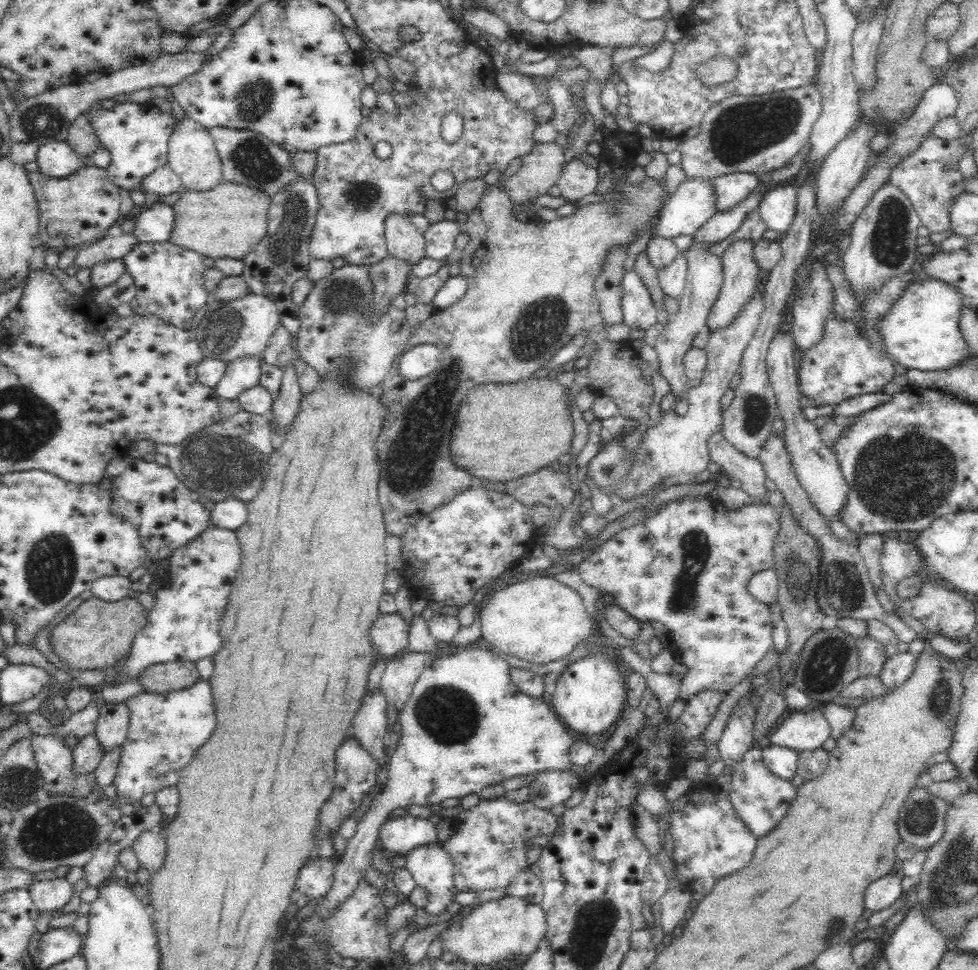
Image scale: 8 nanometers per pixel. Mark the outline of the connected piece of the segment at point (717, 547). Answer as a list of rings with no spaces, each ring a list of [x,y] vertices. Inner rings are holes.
[[[779,490],[772,492],[771,500],[766,504],[752,503],[744,505],[736,510],[728,509],[718,499],[711,499],[708,496],[699,497],[681,497],[676,500],[668,501],[660,507],[657,513],[652,516],[644,517],[636,524],[629,525],[627,528],[612,534],[602,544],[594,547],[590,556],[586,556],[579,563],[580,577],[586,585],[596,589],[603,597],[609,598],[616,605],[620,606],[630,617],[636,620],[647,622],[649,620],[661,622],[668,631],[672,642],[678,648],[678,662],[686,666],[687,671],[684,679],[680,683],[679,699],[686,702],[702,690],[718,691],[727,694],[732,691],[739,683],[744,680],[751,670],[766,656],[766,652],[773,648],[773,627],[770,611],[766,603],[753,598],[746,589],[748,578],[752,578],[756,572],[768,570],[775,566],[773,558],[773,547],[776,538],[782,526],[782,512],[784,512],[783,495]]]

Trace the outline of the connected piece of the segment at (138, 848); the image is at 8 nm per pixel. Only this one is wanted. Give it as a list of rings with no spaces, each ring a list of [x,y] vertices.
[[[144,830],[131,844],[139,864],[153,873],[163,863],[167,842],[162,831]]]

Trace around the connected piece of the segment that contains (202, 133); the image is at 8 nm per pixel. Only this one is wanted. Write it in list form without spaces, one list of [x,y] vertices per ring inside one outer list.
[[[187,116],[182,121],[177,121],[169,138],[167,155],[167,165],[179,176],[186,190],[210,190],[218,183],[224,182],[222,159],[210,135],[210,130]]]

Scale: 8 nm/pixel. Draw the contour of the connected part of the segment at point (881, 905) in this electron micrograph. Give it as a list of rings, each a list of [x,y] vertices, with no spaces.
[[[892,872],[872,881],[863,892],[864,906],[873,913],[888,908],[902,892],[902,878]]]

